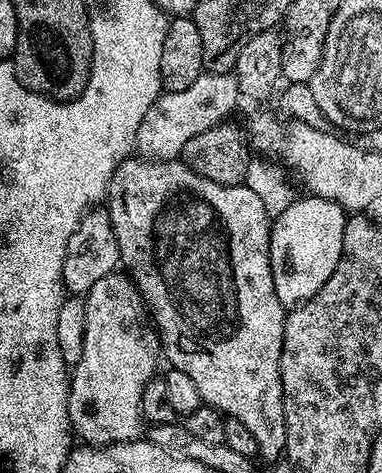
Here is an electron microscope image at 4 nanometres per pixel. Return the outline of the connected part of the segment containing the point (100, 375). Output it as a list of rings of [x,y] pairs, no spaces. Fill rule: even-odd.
[[[116,271],[105,275],[85,295],[84,347],[81,361],[69,373],[69,419],[71,432],[84,445],[116,445],[134,441],[144,432],[141,420],[141,391],[145,383],[156,376],[161,362],[158,332],[151,320],[147,302],[139,294],[135,282],[126,272]]]

